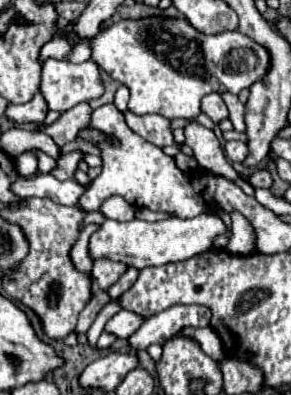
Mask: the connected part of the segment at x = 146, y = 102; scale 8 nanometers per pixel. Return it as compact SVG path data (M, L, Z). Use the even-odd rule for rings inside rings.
M146 18L146 20L122 20L102 30L90 42L92 60L100 64L114 80L130 88L128 108L134 114L160 114L166 118L194 118L200 114L200 100L210 92L238 94L242 88L258 82L268 70L268 50L252 42L248 36L234 32L222 32L206 36L194 30L184 18Z

